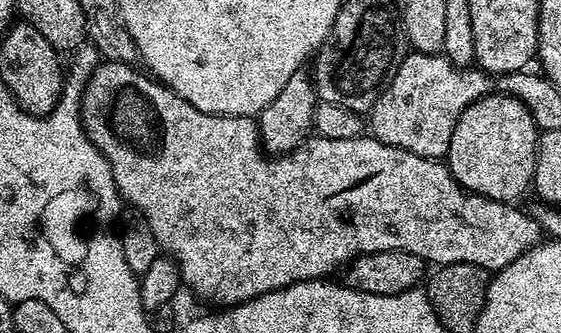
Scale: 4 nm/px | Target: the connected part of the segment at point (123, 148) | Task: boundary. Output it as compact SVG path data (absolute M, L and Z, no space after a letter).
M101 60L90 75L80 100L80 121L84 124L86 135L94 147L110 163L110 171L114 175L114 183L121 198L133 205L135 212L143 217L150 227L157 246L176 262L181 282L192 293L197 293L204 301L213 301L216 307L231 307L244 301L254 299L263 293L293 285L299 281L315 281L328 279L335 269L343 270L356 257L365 257L367 253L378 251L410 251L410 255L418 255L425 263L433 266L453 265L454 263L470 263L481 265L489 271L505 269L514 259L518 259L527 249L532 249L542 237L539 223L531 212L515 209L512 203L495 201L477 193L471 193L456 182L454 175L448 170L443 160L414 155L410 151L402 151L398 147L390 147L371 135L361 135L354 139L326 139L319 135L309 136L294 152L287 155L269 155L264 152L260 143L260 131L257 122L251 117L223 117L221 113L203 113L198 111L186 99L178 96L173 89L160 84L155 77L147 72L132 69L126 61Z

